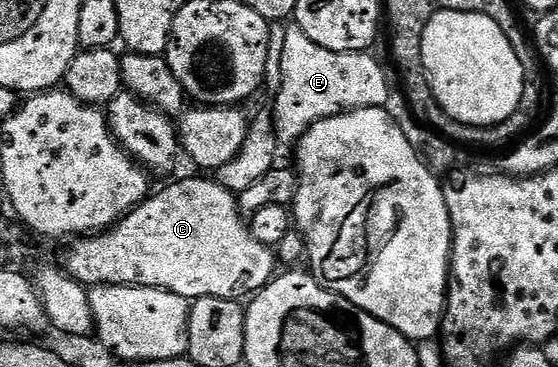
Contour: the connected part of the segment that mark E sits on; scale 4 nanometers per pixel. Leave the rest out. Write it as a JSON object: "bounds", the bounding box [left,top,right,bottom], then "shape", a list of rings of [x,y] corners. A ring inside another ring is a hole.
{"bounds":[272,24,390,147],"shape":[[[297,24],[286,27],[282,60],[282,83],[272,102],[274,130],[283,147],[293,147],[306,129],[325,118],[347,114],[349,110],[385,107],[390,98],[390,82],[373,53],[332,52],[308,40]]]}

